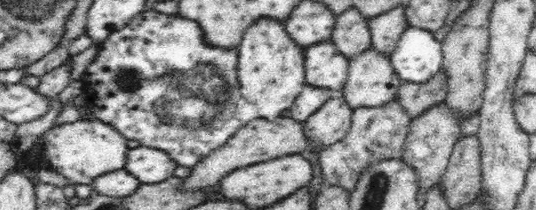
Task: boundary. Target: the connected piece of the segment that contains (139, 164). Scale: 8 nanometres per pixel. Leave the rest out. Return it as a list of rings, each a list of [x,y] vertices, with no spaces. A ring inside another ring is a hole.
[[[139,145],[128,152],[126,170],[140,182],[158,183],[174,176],[175,160],[159,148]]]

